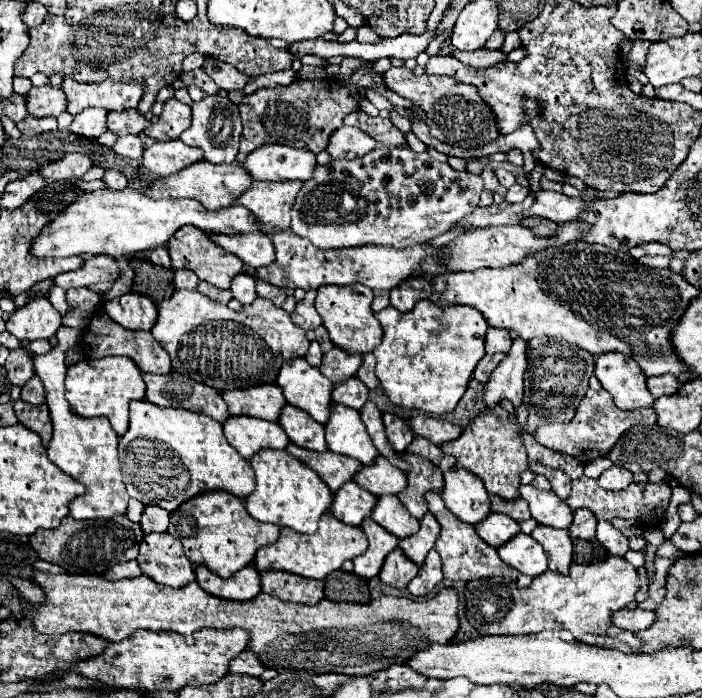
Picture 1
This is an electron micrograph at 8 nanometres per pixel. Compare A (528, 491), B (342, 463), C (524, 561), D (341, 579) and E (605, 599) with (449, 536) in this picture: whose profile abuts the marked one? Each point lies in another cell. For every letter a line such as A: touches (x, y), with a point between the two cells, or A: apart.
A: apart
B: apart
C: touches (511, 565)
D: apart
E: touches (503, 577)

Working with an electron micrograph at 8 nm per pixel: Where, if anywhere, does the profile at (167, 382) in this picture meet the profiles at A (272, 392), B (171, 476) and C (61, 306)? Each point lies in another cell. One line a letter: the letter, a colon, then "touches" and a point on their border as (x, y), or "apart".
A: touches (226, 403)
B: touches (184, 408)
C: apart

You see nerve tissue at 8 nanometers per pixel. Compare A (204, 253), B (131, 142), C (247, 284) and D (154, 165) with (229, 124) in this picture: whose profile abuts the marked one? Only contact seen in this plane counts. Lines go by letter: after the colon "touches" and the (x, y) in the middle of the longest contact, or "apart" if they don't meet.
A: apart
B: apart
C: apart
D: touches (192, 146)

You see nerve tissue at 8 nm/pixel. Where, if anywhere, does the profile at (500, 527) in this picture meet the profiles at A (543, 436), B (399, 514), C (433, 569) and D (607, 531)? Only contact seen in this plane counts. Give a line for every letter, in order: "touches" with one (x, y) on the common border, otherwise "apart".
A: apart
B: apart
C: apart
D: apart

